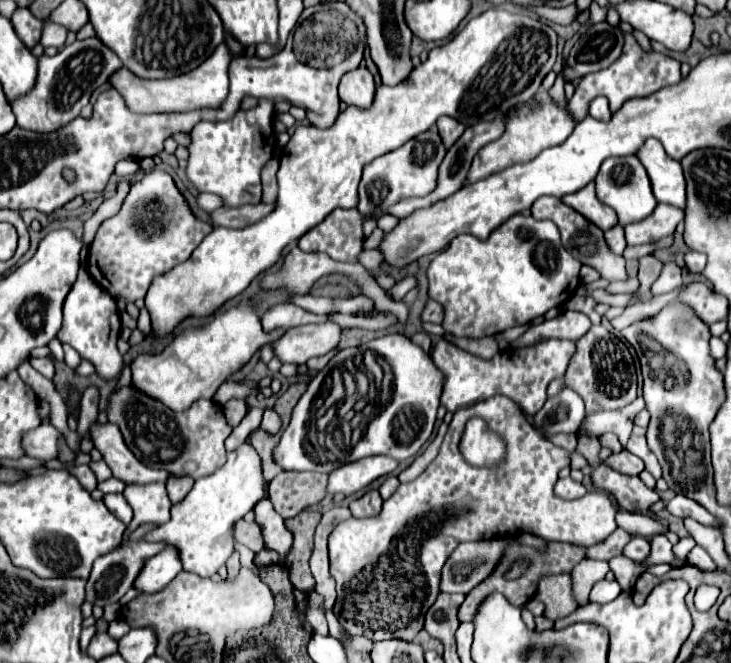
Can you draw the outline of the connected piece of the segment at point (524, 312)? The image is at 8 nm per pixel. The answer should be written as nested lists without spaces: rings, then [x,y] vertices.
[[[516,214],[498,226],[486,240],[478,240],[470,234],[456,236],[428,268],[428,294],[444,306],[446,314],[442,326],[450,334],[470,338],[494,336],[512,326],[528,324],[530,320],[544,316],[550,308],[558,308],[568,302],[580,286],[580,266],[582,264],[562,246],[560,232],[554,222]]]

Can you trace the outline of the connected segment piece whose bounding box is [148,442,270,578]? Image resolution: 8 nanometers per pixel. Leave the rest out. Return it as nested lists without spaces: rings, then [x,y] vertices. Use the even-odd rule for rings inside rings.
[[[244,442],[228,454],[226,464],[220,466],[214,474],[196,480],[190,494],[172,506],[170,522],[150,532],[148,540],[164,540],[166,544],[178,546],[184,570],[210,578],[234,552],[234,524],[266,496],[268,484],[270,482],[262,472],[262,458],[254,446]]]

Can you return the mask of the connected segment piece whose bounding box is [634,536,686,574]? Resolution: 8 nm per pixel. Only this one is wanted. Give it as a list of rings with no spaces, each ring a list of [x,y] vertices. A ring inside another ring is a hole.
[[[654,536],[654,538],[652,538],[652,550],[650,550],[648,558],[642,560],[642,562],[634,562],[636,574],[644,574],[646,568],[648,568],[648,566],[654,566],[654,564],[670,564],[670,566],[685,565],[686,563],[674,556],[672,546],[673,545],[668,542],[668,538],[664,538],[664,536]]]

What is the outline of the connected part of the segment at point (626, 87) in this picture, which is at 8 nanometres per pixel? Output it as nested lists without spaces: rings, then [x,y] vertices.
[[[625,34],[624,37],[625,44],[623,52],[608,70],[600,70],[600,72],[594,72],[590,76],[580,78],[580,82],[576,86],[576,92],[574,92],[572,100],[568,102],[570,112],[574,112],[574,116],[578,120],[582,120],[588,114],[590,100],[594,100],[596,96],[606,96],[608,102],[610,102],[610,110],[616,112],[630,98],[650,96],[654,92],[658,92],[660,88],[666,88],[666,86],[682,82],[680,62],[678,60],[674,60],[670,56],[664,56],[664,54],[658,54],[658,52],[652,52],[652,54],[640,52],[640,46],[638,46],[638,42],[634,40],[632,34]]]

